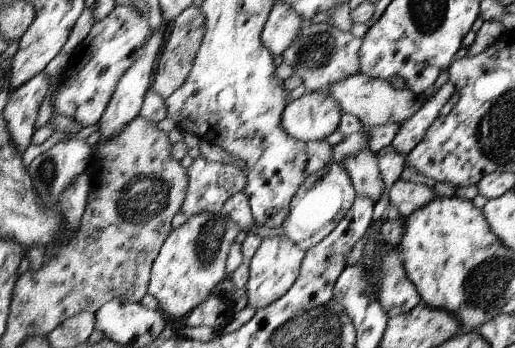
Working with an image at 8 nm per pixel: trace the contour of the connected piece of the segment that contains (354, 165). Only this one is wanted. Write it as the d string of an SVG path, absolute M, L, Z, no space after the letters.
M363 151L353 157L345 157L345 161L341 161L341 165L352 178L356 195L369 197L374 204L381 199L381 195L385 193L385 183L381 179L375 154L371 151Z

